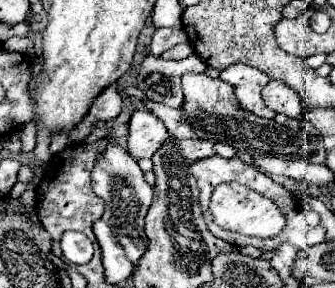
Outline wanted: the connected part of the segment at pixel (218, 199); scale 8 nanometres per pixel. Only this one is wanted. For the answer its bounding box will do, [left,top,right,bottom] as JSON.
[211,183,286,238]

